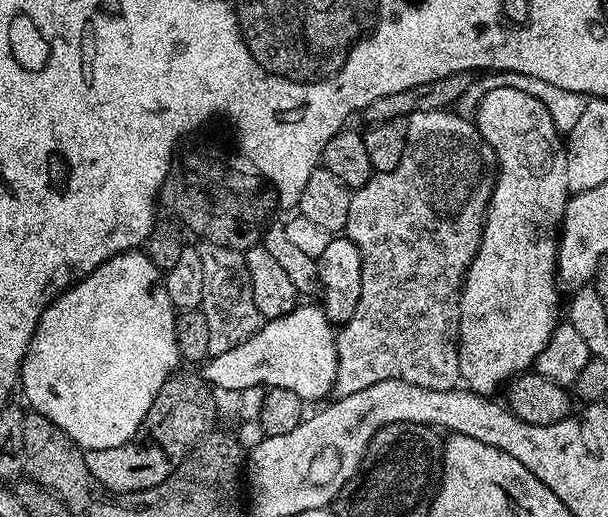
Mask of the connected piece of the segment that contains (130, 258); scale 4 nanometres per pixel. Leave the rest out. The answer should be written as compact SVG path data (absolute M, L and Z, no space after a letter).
M142 250L122 251L120 255L115 255L109 261L105 261L97 269L93 269L93 273L86 279L80 279L79 282L71 284L66 291L62 291L41 313L21 368L21 391L23 387L24 397L31 402L30 410L49 417L49 421L53 421L53 425L57 425L57 429L67 434L84 452L113 449L130 443L138 435L139 427L149 413L157 393L161 393L165 381L176 374L178 367L175 366L180 366L181 360L175 340L176 314L177 309L169 301L169 293L161 278L161 272L157 269L157 265L153 265L153 261L149 261L149 257Z

